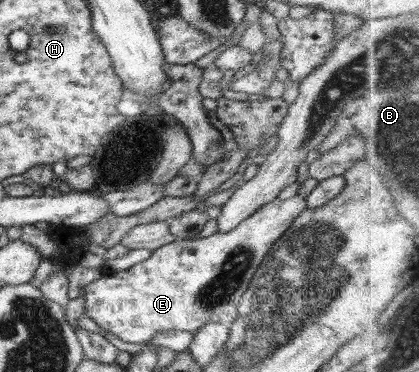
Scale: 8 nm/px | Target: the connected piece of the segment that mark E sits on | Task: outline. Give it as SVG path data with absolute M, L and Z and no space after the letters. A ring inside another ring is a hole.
M300 194L285 200L277 197L227 233L219 231L208 237L191 240L176 238L155 249L148 259L129 269L101 275L99 279L85 285L84 315L127 343L147 344L156 333L165 330L185 330L195 334L209 323L230 326L237 319L241 296L248 290L253 274L258 271L267 251L275 241L280 241L283 233L307 208L307 200Z

